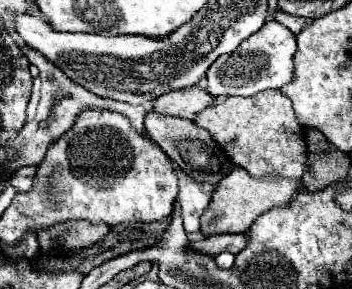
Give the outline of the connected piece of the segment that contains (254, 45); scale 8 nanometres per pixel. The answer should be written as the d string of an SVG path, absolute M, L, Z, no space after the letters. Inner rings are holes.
M266 22L256 34L246 38L234 54L220 56L206 72L208 92L212 96L254 96L268 88L280 88L294 76L292 56L296 52L296 36L278 22Z

